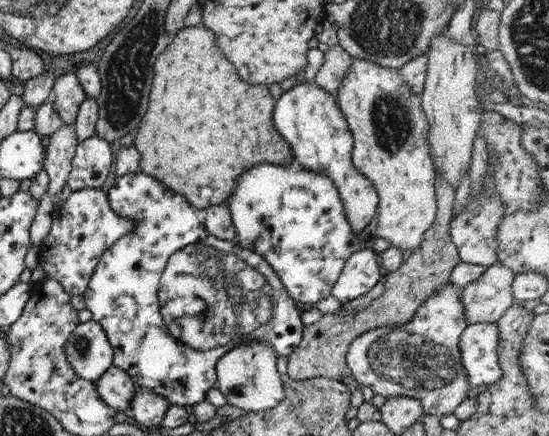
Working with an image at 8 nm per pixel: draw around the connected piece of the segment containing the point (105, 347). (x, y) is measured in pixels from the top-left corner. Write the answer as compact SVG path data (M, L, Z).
M92 319L71 331L64 343L64 358L78 378L95 384L112 365L112 348L105 332Z

